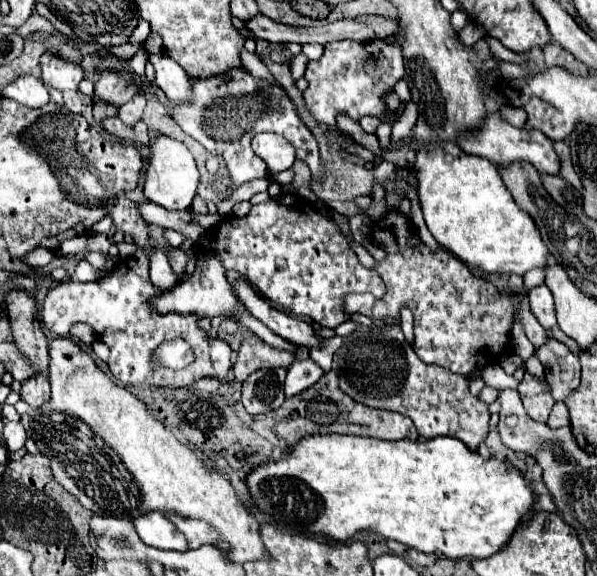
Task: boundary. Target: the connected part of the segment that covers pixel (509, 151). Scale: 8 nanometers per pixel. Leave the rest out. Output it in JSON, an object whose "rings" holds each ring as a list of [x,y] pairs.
{"rings":[[[493,112],[491,116],[485,118],[479,134],[475,132],[475,134],[467,134],[467,136],[459,138],[459,146],[467,154],[475,154],[475,156],[483,156],[483,158],[491,160],[499,168],[507,168],[513,162],[529,162],[537,168],[539,174],[559,174],[559,170],[561,170],[561,160],[553,148],[553,142],[543,132],[513,128],[511,124],[503,122],[497,112]]]}

